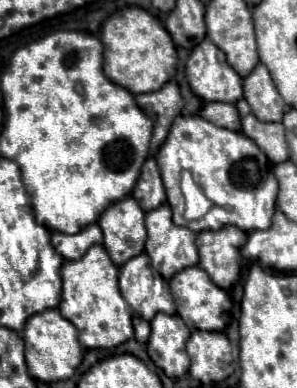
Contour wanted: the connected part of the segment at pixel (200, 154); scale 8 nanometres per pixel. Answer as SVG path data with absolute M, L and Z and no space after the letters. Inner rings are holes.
M178 115L166 141L156 153L156 161L166 187L168 203L174 213L172 221L176 225L188 227L196 233L204 229L220 229L224 225L236 225L248 233L256 229L268 229L272 225L278 183L266 155L244 133L218 127L200 115ZM184 169L194 175L194 179L204 187L208 199L214 203L204 219L186 221L182 217L184 199L180 191L180 171Z

